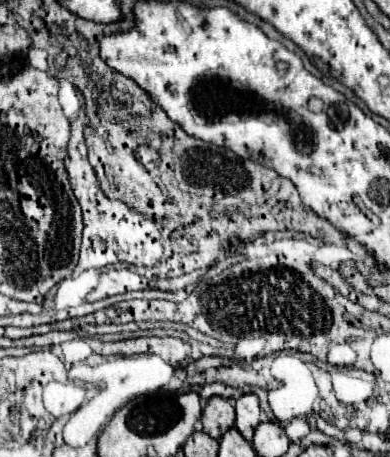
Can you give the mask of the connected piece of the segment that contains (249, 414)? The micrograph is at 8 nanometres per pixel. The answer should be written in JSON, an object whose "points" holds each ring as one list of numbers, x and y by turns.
{"points":[[243,394,235,400,235,410,237,410,237,418,235,418,235,428,247,438,253,438,253,430,255,426,261,422,261,408,259,408,259,398,255,394]]}

